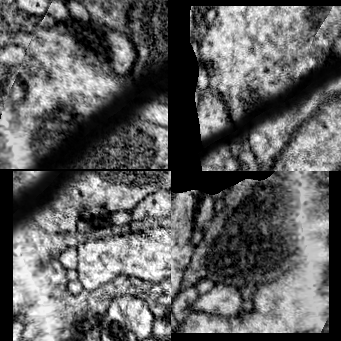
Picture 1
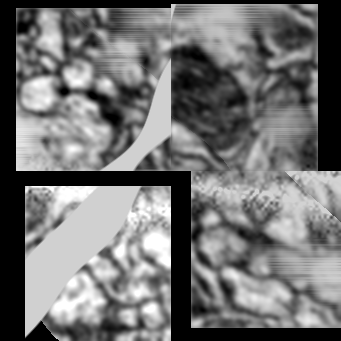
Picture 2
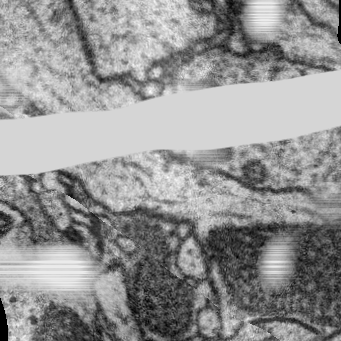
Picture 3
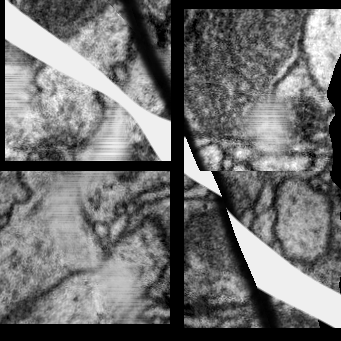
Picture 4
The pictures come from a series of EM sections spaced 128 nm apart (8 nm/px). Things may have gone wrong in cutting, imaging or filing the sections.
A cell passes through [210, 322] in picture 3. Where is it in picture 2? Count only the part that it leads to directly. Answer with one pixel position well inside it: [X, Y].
[255, 296]

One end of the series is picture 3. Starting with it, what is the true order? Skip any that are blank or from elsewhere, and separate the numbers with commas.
3, 4, 1, 2

